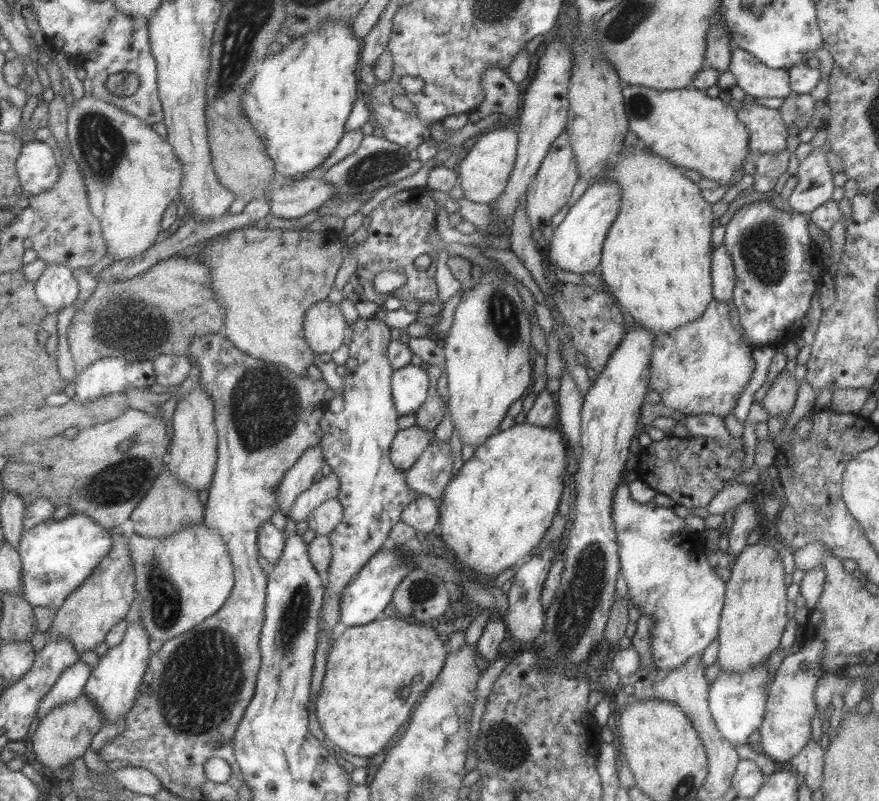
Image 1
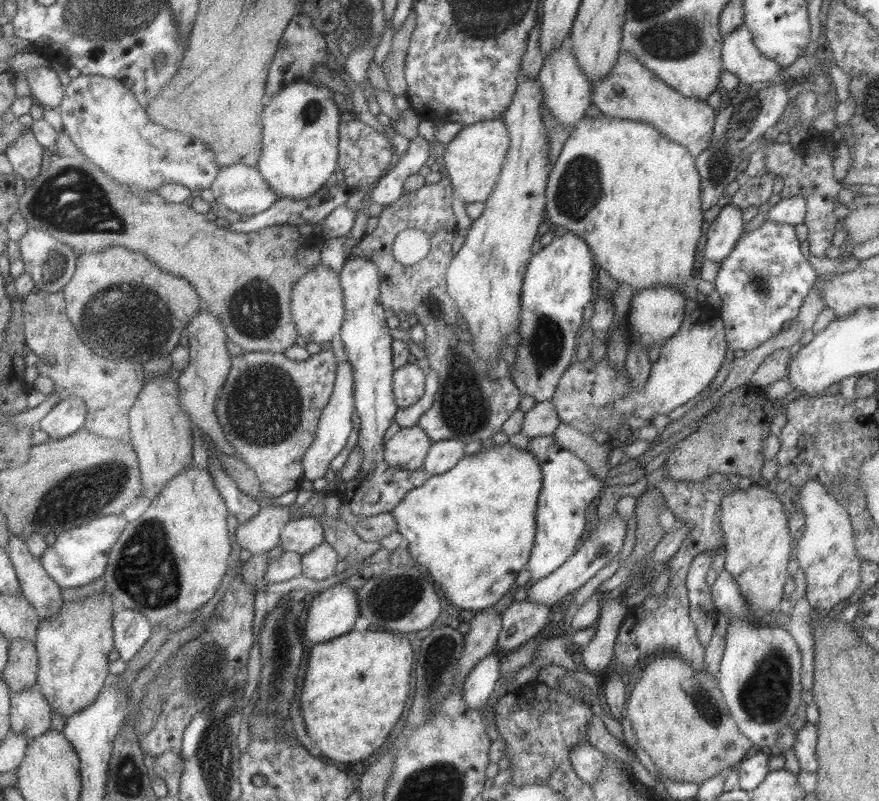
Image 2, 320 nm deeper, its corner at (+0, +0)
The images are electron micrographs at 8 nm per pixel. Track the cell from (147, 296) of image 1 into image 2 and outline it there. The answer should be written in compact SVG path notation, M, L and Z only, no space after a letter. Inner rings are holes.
M108 246L98 251L85 251L76 255L74 273L68 278L65 286L62 288L65 301L65 312L71 324L75 327L78 337L86 344L92 353L97 353L102 357L112 357L119 361L130 363L143 363L157 355L169 354L176 346L179 340L179 334L185 332L187 321L197 312L197 309L203 307L196 290L184 278L169 274L161 270L158 265L148 261L148 258L140 252L131 252L122 246Z

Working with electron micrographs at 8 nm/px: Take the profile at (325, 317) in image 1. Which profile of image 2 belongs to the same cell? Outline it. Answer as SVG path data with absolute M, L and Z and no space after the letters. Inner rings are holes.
M319 261L305 271L290 290L290 313L296 334L303 342L327 342L339 336L343 322L344 304L338 274Z

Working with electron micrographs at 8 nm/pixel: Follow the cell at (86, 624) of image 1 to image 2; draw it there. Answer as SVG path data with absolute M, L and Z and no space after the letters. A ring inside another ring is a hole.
M93 596L93 598L73 602L69 606L62 604L57 614L48 616L38 623L36 639L33 642L38 662L35 688L41 693L45 702L48 702L50 712L56 712L64 720L77 714L82 708L93 704L101 687L112 676L107 669L107 664L110 663L107 653L113 648L112 616L109 598Z

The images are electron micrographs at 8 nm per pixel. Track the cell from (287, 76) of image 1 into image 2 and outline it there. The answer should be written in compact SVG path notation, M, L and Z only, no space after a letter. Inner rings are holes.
M296 80L287 86L282 86L273 96L265 97L261 150L257 157L256 169L277 197L307 199L333 177L333 172L337 170L338 124L340 123L337 102L331 90L311 80Z

